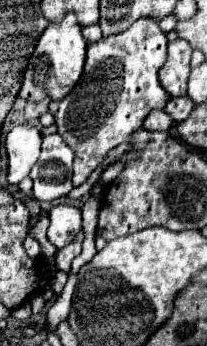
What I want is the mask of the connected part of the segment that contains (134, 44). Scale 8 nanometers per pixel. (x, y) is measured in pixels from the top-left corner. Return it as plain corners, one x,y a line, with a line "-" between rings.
140,18
122,34
90,44
80,82
64,100
50,102
58,134
74,150
74,186
84,184
110,150
126,142
152,110
162,110
170,100
170,94
158,82
158,70
166,62
166,44
166,34
162,34
158,22

